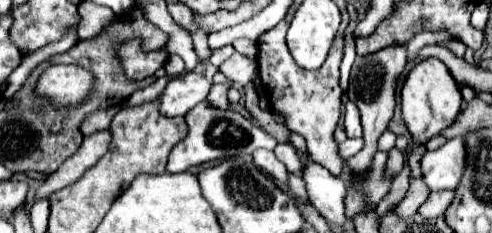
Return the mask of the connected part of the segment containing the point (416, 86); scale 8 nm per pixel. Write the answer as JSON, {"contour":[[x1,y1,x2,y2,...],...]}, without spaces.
{"contour":[[437,57,423,59,405,75,401,85,401,115,407,131,419,145,425,145,431,137,439,135,449,125,453,125,459,111,461,111,459,87,451,77,449,69]]}

